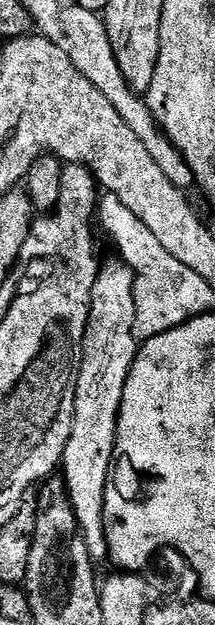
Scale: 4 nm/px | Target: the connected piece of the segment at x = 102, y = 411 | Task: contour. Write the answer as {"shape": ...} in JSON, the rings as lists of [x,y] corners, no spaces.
{"shape":[[[118,259],[111,263],[103,262],[99,266],[96,285],[92,289],[90,320],[82,342],[82,366],[78,369],[73,429],[61,461],[62,477],[78,526],[82,528],[91,559],[98,563],[109,556],[103,529],[106,485],[113,466],[115,435],[118,432],[124,385],[128,381],[140,346],[139,336],[134,330],[134,273],[129,263]]]}

